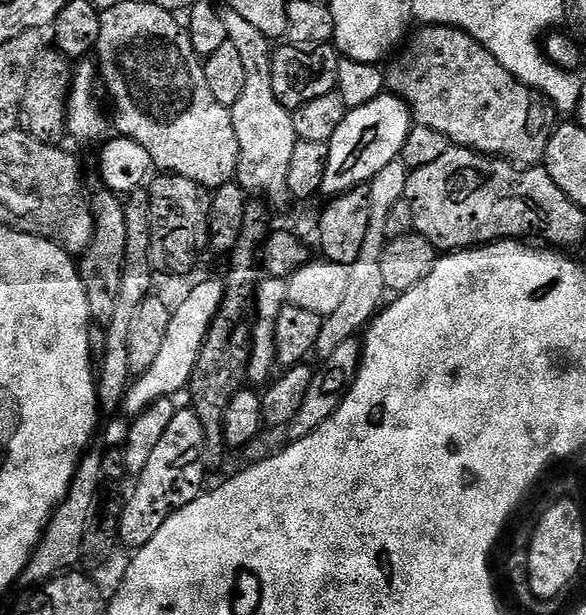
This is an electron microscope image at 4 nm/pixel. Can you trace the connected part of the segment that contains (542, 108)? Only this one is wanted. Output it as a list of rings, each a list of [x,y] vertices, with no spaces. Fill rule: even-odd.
[[[426,24],[423,27],[418,35],[415,33],[405,43],[401,53],[389,63],[390,70],[388,66],[385,71],[389,93],[397,94],[412,107],[413,121],[419,126],[444,132],[454,146],[468,146],[482,154],[517,160],[522,164],[534,164],[545,159],[546,150],[560,125],[560,113],[553,102],[540,91],[523,84],[508,68],[504,68],[491,50],[468,32],[455,26]]]

